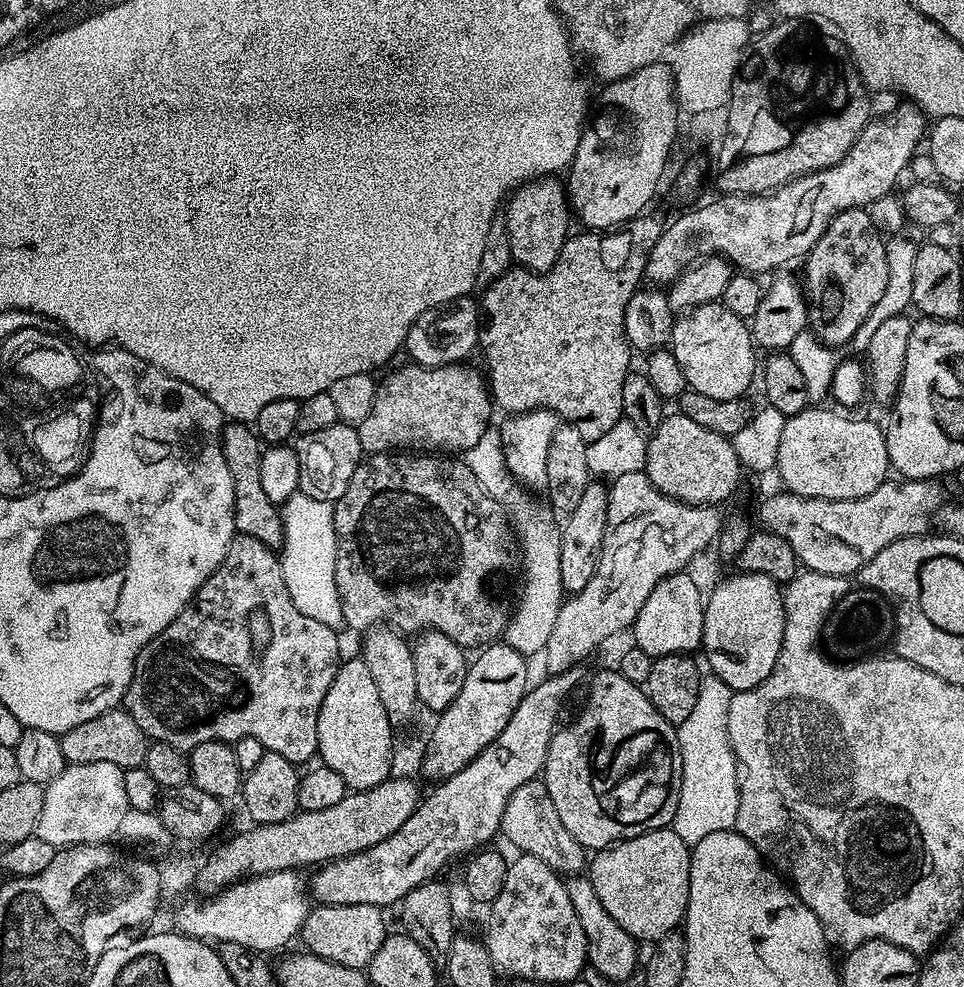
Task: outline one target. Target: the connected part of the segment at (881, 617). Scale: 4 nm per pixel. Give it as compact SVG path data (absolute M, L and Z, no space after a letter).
M863 586L853 587L848 593L839 600L832 608L832 615L824 621L824 630L822 633L822 644L829 657L837 661L844 662L851 658L853 661L872 658L877 655L879 648L884 648L893 643L896 630L896 618L892 615L892 606L888 599L873 588Z

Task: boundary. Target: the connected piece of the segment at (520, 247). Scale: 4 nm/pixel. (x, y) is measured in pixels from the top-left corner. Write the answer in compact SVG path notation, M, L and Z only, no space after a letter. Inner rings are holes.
M538 178L538 186L534 186L534 179L530 179L515 189L507 204L508 213L503 213L502 219L510 238L513 261L530 272L549 272L554 262L558 262L558 254L570 235L570 198L550 202L550 186L540 186Z

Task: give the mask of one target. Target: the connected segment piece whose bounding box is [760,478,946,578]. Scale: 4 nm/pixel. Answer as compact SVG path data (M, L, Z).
M889 478L865 496L855 500L823 500L820 496L796 496L779 490L760 504L760 520L767 531L790 542L797 561L807 571L855 577L878 550L902 536L918 536L929 531L928 520L946 503L944 488L935 479L905 480L895 484Z

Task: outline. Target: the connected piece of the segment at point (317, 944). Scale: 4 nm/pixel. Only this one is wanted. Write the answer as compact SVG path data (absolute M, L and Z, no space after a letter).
M322 904L313 907L304 919L302 929L303 947L309 952L318 954L318 958L326 958L330 962L338 962L342 966L367 969L370 958L382 946L386 929L381 909L359 904L358 906L342 906L341 904Z

